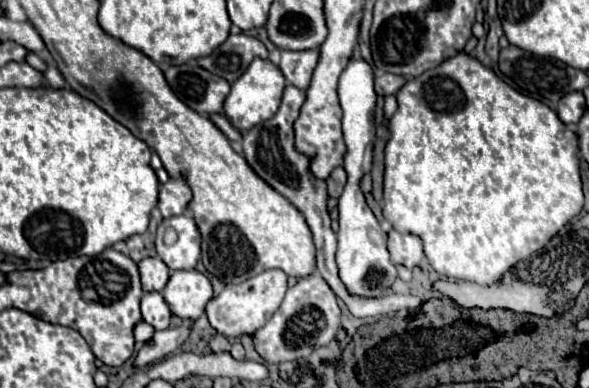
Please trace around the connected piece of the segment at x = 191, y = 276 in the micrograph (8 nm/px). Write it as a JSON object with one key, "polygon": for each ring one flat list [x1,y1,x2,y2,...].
{"polygon":[[196,269,172,271,162,297,174,317,196,321,204,313,206,303,212,299,212,285,208,277]]}

